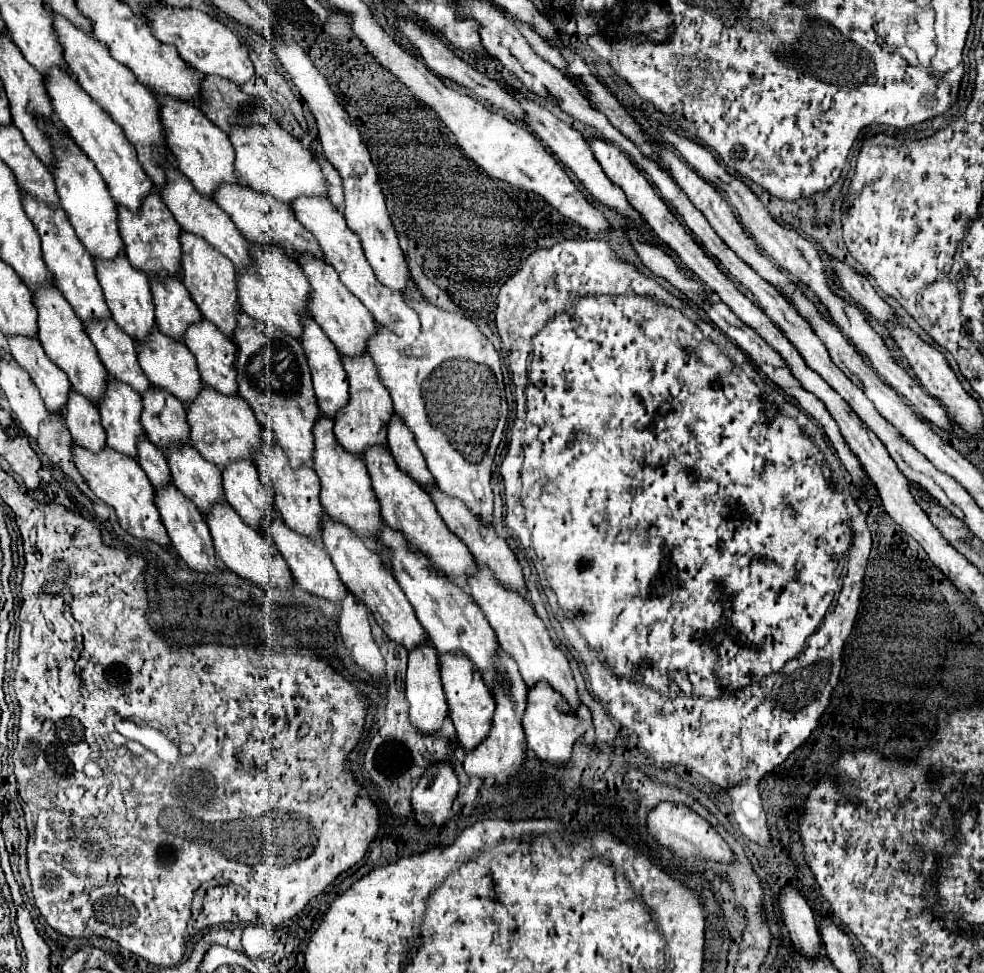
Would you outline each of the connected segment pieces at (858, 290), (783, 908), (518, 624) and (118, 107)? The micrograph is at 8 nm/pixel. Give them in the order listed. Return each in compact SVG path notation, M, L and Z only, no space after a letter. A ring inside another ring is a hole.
M832 258L832 270L840 278L840 286L846 290L846 294L854 298L860 306L864 306L880 324L882 320L888 322L894 316L894 310L876 294L872 284L862 274L858 274L852 266Z
M784 886L778 894L778 908L794 946L806 956L820 954L820 932L806 898L796 888Z
M478 564L478 576L474 576L474 580L468 580L468 588L470 588L470 594L476 600L476 604L482 608L486 620L490 620L490 626L494 628L500 646L516 660L526 686L534 686L538 680L546 680L572 706L580 706L580 700L576 694L576 684L574 684L574 678L570 672L570 664L568 664L564 652L550 638L544 622L536 616L530 602L520 598L516 592L502 588L502 584L498 584L498 580L494 580L494 574L482 564Z
M50 10L50 14L54 20L54 34L56 34L56 38L64 50L66 64L72 70L72 74L76 76L78 84L94 100L98 100L98 104L112 116L112 120L116 120L116 124L122 126L126 138L134 144L134 148L138 152L138 160L142 162L144 172L152 178L152 182L164 184L164 172L158 166L158 158L162 158L168 152L168 148L164 144L162 122L158 120L158 104L156 104L152 92L136 80L136 76L130 72L130 68L116 62L110 56L108 48L104 44L100 44L94 36L76 28L64 16L58 16L52 10Z

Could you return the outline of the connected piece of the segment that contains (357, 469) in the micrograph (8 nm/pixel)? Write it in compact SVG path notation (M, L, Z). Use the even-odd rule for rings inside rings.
M320 414L314 424L314 466L312 468L320 478L322 508L324 512L328 512L328 516L334 516L336 520L348 524L354 530L354 534L376 540L374 532L382 524L382 516L380 516L380 504L372 492L370 478L366 474L364 460L350 456L350 452L346 452L338 444L338 440L334 440L332 428L334 428L334 420L330 420L330 416Z

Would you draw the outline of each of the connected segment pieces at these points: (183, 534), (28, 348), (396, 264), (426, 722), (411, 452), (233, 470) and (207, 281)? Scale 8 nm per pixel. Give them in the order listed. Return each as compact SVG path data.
M168 482L164 488L156 490L154 500L156 500L156 508L160 512L160 520L166 526L168 536L170 536L172 546L178 552L178 556L192 570L216 574L218 572L218 562L216 562L214 546L212 546L212 536L210 536L208 524L204 522L204 516L198 512L198 508L194 504L190 504L190 500L186 500L186 496L182 496L182 492L178 492L178 488L174 488L172 482Z
M8 336L8 348L12 358L30 372L34 384L40 390L40 396L50 412L62 414L68 390L70 390L70 380L62 368L58 368L44 352L40 346L38 338L30 340L28 336Z
M280 36L280 38L272 40L272 46L274 46L274 54L282 62L282 66L288 70L288 74L292 76L292 82L296 84L296 88L300 90L302 98L306 100L308 108L316 116L324 156L340 172L340 176L344 180L344 196L346 196L344 216L346 216L346 222L360 236L366 258L370 260L370 266L374 268L378 280L382 280L382 284L388 284L388 288L398 288L398 290L414 286L412 276L410 276L410 266L404 258L404 252L398 244L396 230L394 230L392 220L390 220L388 210L386 210L384 194L382 194L382 188L380 188L380 182L378 182L378 172L376 172L376 168L370 160L370 154L368 154L368 150L366 150L366 146L360 138L356 124L350 120L346 110L340 106L338 98L330 90L328 82L318 74L318 70L310 62L308 54L296 42Z
M418 644L418 648L408 650L408 674L406 674L406 698L410 702L410 722L426 734L442 728L444 716L448 712L446 696L440 682L438 652L432 644Z
M394 414L394 420L390 420L390 428L388 428L388 448L392 452L392 456L396 458L396 464L416 482L422 482L424 486L430 482L434 482L434 478L430 476L430 470L426 468L424 456L422 452L416 448L416 440L414 434L406 428L406 424L402 424L402 420L398 420L398 416Z
M236 460L236 462L226 464L222 468L222 488L224 488L226 502L242 516L242 520L248 526L262 532L262 516L266 516L266 512L272 510L274 506L270 504L272 502L272 490L268 490L266 486L260 484L256 466L252 462L248 462L248 460Z
M182 232L180 234L180 244L182 244L182 280L184 286L188 288L192 300L200 308L202 316L210 320L212 324L218 326L226 336L234 336L236 328L236 312L240 310L238 304L238 292L236 292L236 268L234 264L220 254L214 246L210 246L204 238Z

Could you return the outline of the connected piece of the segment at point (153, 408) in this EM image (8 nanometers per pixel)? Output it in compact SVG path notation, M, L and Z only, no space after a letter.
M154 386L142 394L142 426L158 448L166 448L170 442L188 442L190 436L184 404L174 394Z

